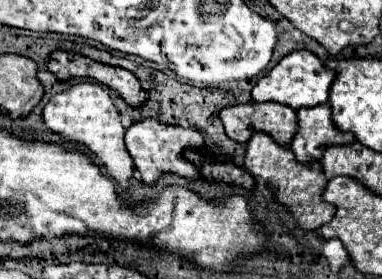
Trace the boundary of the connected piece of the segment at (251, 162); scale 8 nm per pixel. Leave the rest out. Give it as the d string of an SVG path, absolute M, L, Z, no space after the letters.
M255 132L251 136L251 140L247 142L247 152L245 152L245 168L255 178L265 180L277 190L279 202L283 202L289 208L289 212L295 216L301 228L317 230L321 224L329 222L335 216L335 206L323 200L323 190L327 186L327 176L323 172L323 166L319 162L317 164L297 162L291 148L277 144L269 134Z

